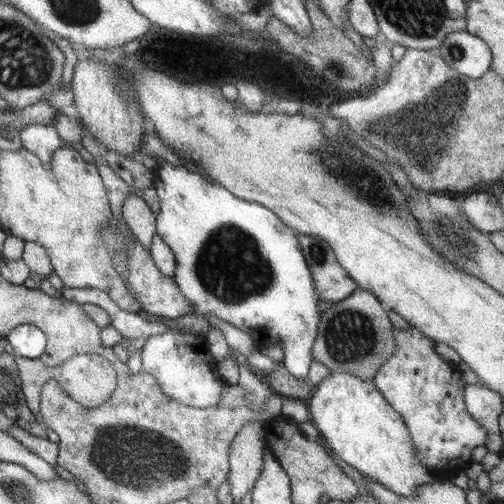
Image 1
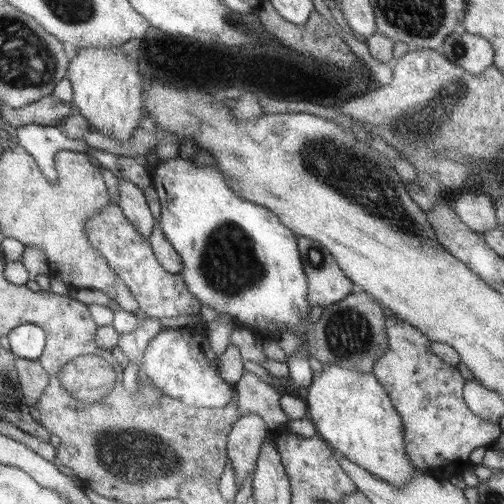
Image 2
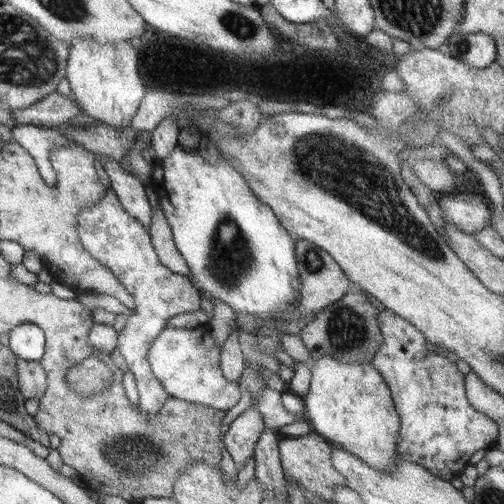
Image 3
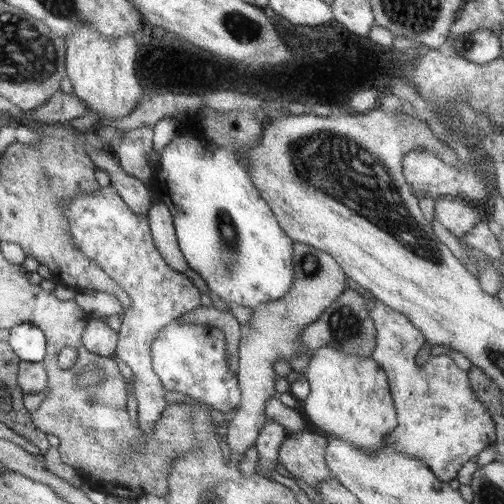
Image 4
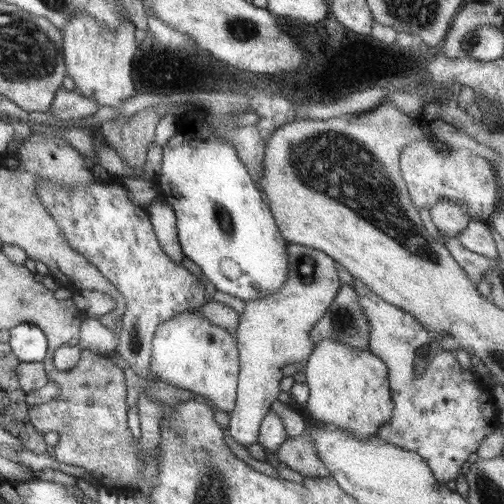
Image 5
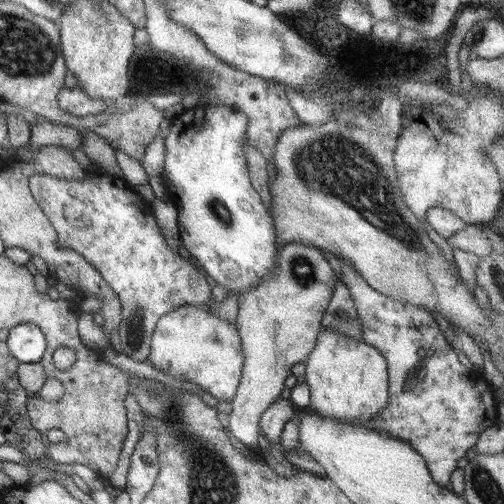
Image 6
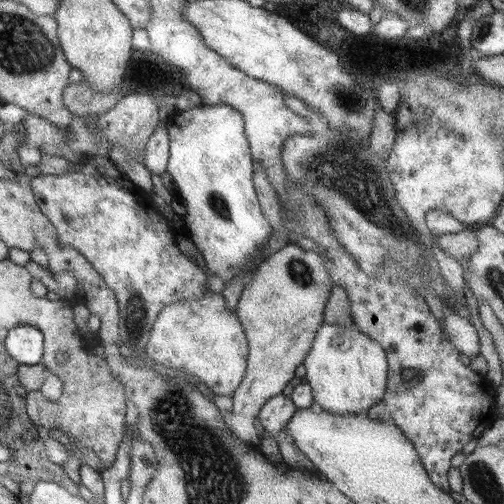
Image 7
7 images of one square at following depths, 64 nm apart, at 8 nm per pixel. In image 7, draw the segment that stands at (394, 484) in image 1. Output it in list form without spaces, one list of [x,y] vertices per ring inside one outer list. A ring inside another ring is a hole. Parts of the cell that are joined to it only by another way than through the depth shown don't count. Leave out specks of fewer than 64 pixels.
[[[323,322],[311,340],[311,348],[303,360],[305,378],[313,392],[315,404],[331,414],[361,412],[383,398],[387,380],[385,350],[355,326]]]

